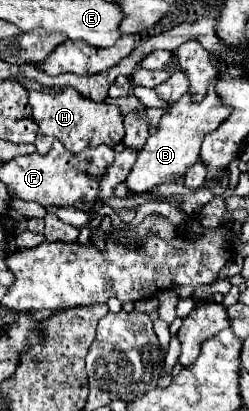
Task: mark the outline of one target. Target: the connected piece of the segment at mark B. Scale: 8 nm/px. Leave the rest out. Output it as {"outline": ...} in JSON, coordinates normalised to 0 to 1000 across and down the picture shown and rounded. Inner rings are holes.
{"outline":[[[855,190],[839,200],[831,229],[815,234],[807,248],[783,248],[775,234],[751,224],[671,263],[671,273],[639,292],[631,321],[598,331],[598,341],[582,345],[574,365],[550,380],[542,404],[526,409],[526,423],[502,438],[518,462],[534,462],[542,472],[582,472],[639,448],[671,448],[687,438],[687,428],[743,428],[751,404],[767,404],[799,389],[799,370],[807,370],[823,326],[863,316],[936,273],[936,263],[904,258],[888,234],[863,224],[871,200],[880,200],[871,190]]]}

